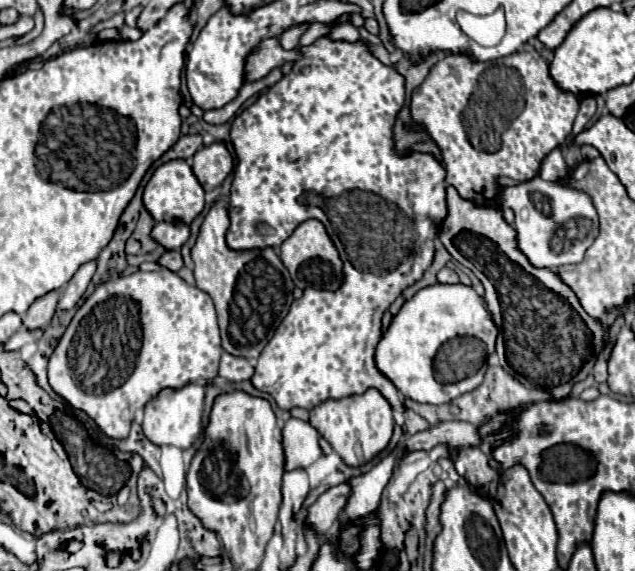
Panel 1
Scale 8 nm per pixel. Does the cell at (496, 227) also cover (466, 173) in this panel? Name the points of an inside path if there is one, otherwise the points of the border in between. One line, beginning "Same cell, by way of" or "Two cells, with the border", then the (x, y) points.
Two cells, with the border (446, 185), (453, 186), (463, 200), (473, 202), (475, 206), (486, 206), (487, 208), (501, 206)

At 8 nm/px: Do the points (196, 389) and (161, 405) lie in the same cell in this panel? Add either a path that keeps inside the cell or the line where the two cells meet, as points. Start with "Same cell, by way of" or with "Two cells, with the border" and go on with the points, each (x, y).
Same cell, by way of (182, 397)

